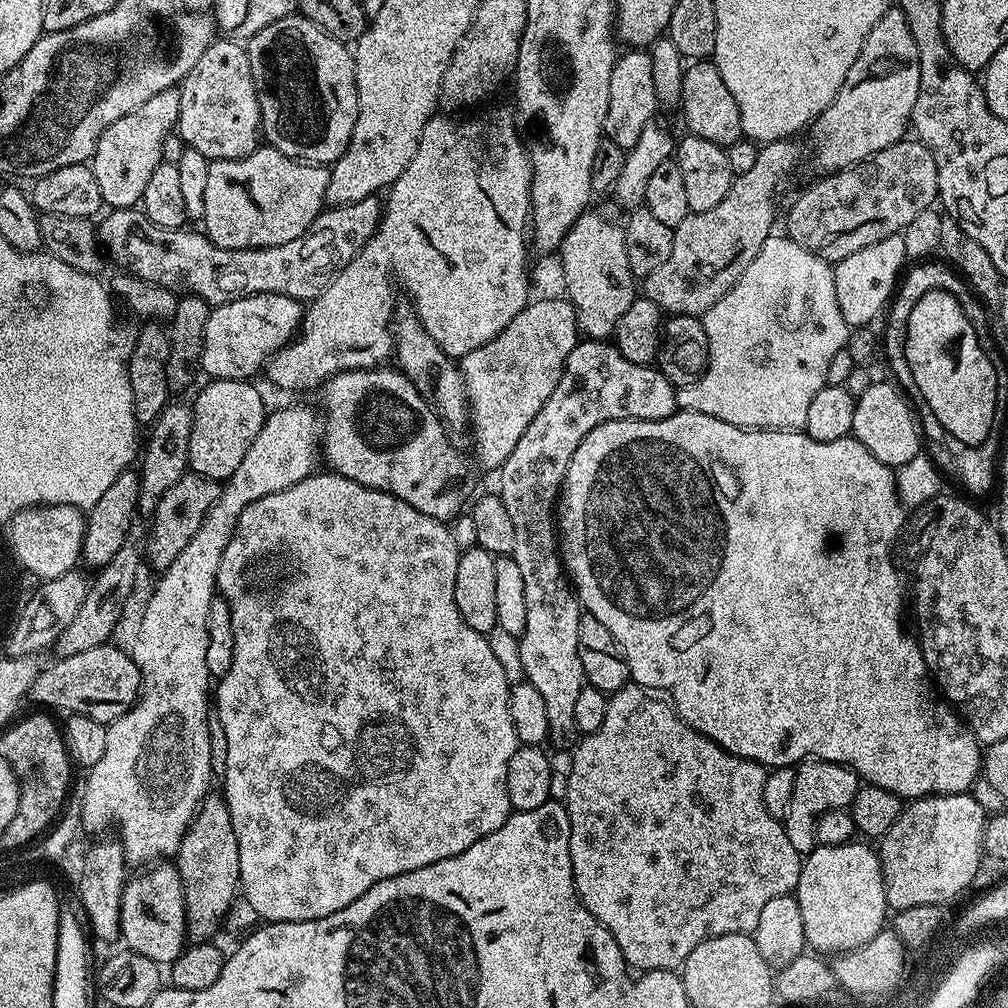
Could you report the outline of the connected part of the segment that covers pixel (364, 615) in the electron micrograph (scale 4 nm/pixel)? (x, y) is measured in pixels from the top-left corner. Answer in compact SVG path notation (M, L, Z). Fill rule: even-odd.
M320 470L307 476L302 482L290 486L286 490L278 490L278 494L266 494L266 498L258 498L242 510L238 518L238 526L230 538L230 546L226 546L226 554L222 554L222 562L218 562L216 587L219 595L230 606L230 614L234 622L234 662L226 674L219 677L214 688L214 712L222 722L222 730L226 730L226 778L222 781L222 795L228 803L230 822L234 822L234 834L238 837L238 858L240 859L239 891L250 906L264 922L294 922L295 920L317 920L326 918L362 898L370 886L382 882L386 878L394 878L398 874L406 874L410 870L422 870L422 866L430 866L434 862L442 862L442 858L454 858L462 854L462 850L470 850L474 842L486 838L486 834L494 834L508 821L513 811L512 803L506 790L506 770L510 766L510 758L514 758L518 747L514 718L510 718L510 685L502 665L488 645L488 637L478 630L470 630L466 622L462 622L462 614L458 614L458 602L454 602L454 577L458 574L458 558L462 549L454 546L452 529L445 521L430 518L430 514L422 514L422 510L414 510L410 502L402 502L402 498L392 496L389 492L379 492L373 488L362 486L350 478L341 476L339 472Z

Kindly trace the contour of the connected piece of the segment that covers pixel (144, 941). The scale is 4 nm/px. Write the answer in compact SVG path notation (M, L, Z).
M156 862L141 872L141 876L133 875L124 885L120 940L128 943L127 951L142 954L142 958L150 958L158 965L170 966L186 947L186 910L180 875L172 862Z

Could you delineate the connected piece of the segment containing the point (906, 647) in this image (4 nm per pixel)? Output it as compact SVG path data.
M677 410L671 416L661 420L611 420L590 430L590 434L582 438L578 450L574 450L574 458L570 458L570 466L564 475L564 483L558 497L558 551L583 611L598 618L598 622L602 622L602 626L606 626L606 630L614 634L614 642L618 642L628 663L631 683L645 690L665 688L669 692L667 695L670 697L672 707L691 728L698 730L703 736L708 736L730 754L752 760L755 764L763 764L765 769L795 766L809 758L829 760L851 768L864 784L873 784L882 790L890 790L905 801L911 802L919 800L922 796L945 796L968 792L982 772L982 745L976 739L976 735L968 729L967 724L934 691L924 655L920 653L920 645L913 637L912 640L908 637L908 632L900 621L900 615L904 612L904 588L900 585L900 576L896 573L895 566L892 565L892 543L895 542L896 535L904 524L904 515L906 509L900 503L900 495L896 492L895 471L878 462L878 458L874 458L874 454L870 454L870 450L866 450L866 446L862 446L862 442L851 435L838 438L834 442L818 442L803 430L773 431L739 428L737 425L730 425L729 422L711 417L710 414Z

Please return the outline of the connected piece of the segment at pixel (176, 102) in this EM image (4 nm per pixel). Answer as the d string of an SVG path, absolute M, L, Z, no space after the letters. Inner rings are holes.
M175 87L162 90L162 94L154 94L154 98L150 98L150 102L142 102L138 110L130 110L130 114L118 118L118 122L106 126L102 138L98 138L96 143L90 167L98 181L98 191L109 209L135 208L143 201L150 174L154 174L164 160L166 138L173 135L179 122L180 89Z

